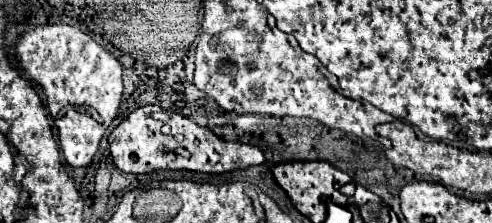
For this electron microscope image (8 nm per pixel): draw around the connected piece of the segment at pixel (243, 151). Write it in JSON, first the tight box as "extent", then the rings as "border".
{"extent":[108,106,264,174],"border":[[[142,106],[128,114],[108,136],[108,148],[114,164],[122,172],[132,174],[148,174],[154,170],[194,170],[206,174],[222,174],[238,168],[248,168],[264,162],[264,154],[260,148],[240,142],[220,140],[208,128],[194,124],[192,120],[166,112],[160,106]]]}

